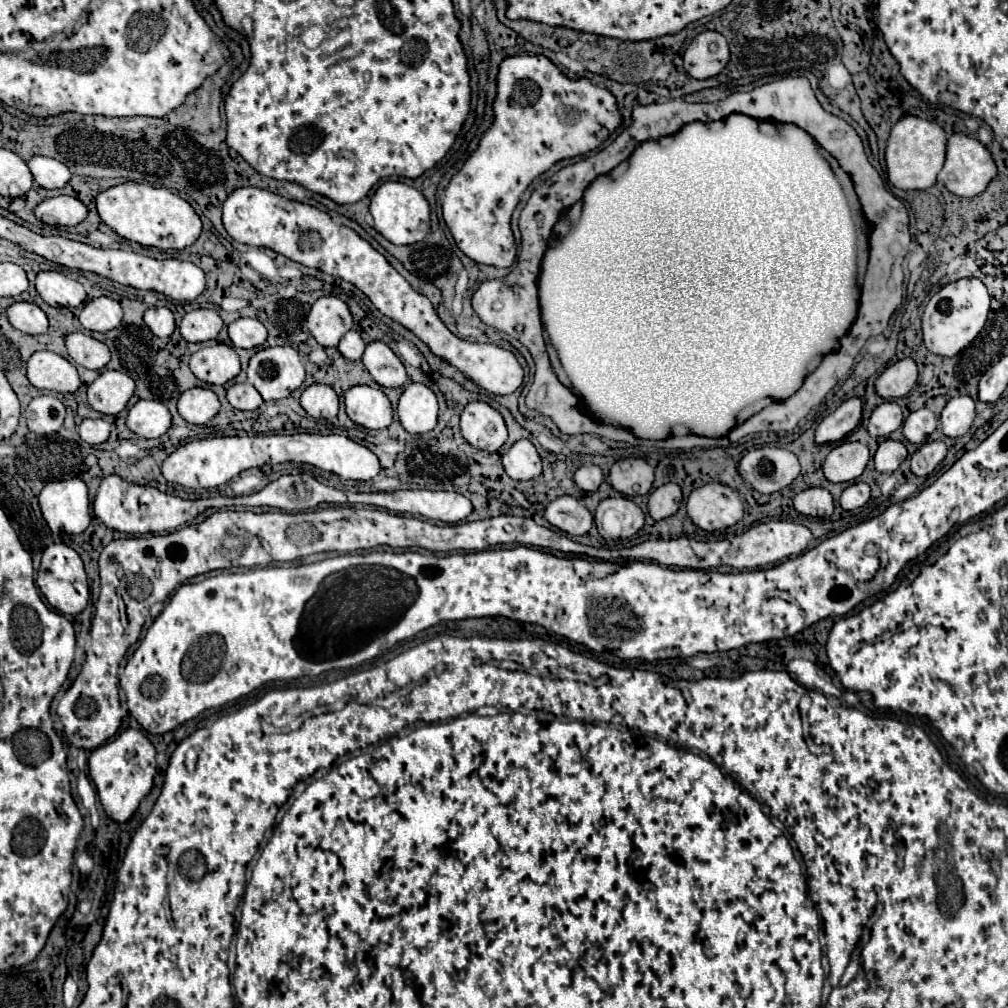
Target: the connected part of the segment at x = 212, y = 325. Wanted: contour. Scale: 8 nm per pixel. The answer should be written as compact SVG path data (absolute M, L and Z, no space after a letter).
M195 309L183 315L179 323L179 333L189 343L201 343L215 339L223 327L223 319L213 309Z

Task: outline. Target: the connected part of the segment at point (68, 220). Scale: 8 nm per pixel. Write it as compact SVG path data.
M71 195L51 197L35 207L35 217L47 225L79 225L87 213L87 205Z

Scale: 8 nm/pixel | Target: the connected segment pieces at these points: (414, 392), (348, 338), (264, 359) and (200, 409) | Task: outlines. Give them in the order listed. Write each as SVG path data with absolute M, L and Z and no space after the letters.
M411 383L405 387L397 415L401 425L409 433L427 433L437 425L437 397L423 383Z
M351 329L351 331L347 331L347 333L341 337L337 349L339 349L341 355L345 355L349 361L357 361L357 359L361 359L361 355L363 355L363 351L365 351L365 343L363 343L361 335Z
M267 347L259 349L249 359L247 379L265 401L277 401L301 387L305 381L305 367L293 347Z
M193 387L179 397L177 411L187 423L203 425L209 419L213 419L215 413L219 411L219 399L211 389Z

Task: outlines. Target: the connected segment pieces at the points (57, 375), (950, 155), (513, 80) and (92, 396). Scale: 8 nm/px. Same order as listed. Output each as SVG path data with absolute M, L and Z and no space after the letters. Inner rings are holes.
M37 351L29 357L27 379L33 387L55 393L73 393L81 385L77 369L53 351Z
M955 133L949 137L947 159L939 173L939 181L943 181L943 185L951 193L955 193L959 197L975 197L987 189L987 185L995 179L995 175L997 175L997 165L993 161L989 149L979 139L969 137L965 133Z
M519 55L507 57L499 65L497 75L497 99L493 103L495 123L481 137L477 151L467 159L463 169L451 179L441 201L443 219L455 237L457 247L475 263L511 267L517 259L517 245L511 231L511 213L519 203L519 195L529 183L551 169L557 161L583 155L597 149L615 129L623 123L615 95L599 85L593 85L587 77L569 79L551 59L545 55Z
M101 371L99 377L87 387L89 405L105 415L117 415L127 407L135 391L133 379L121 371Z

